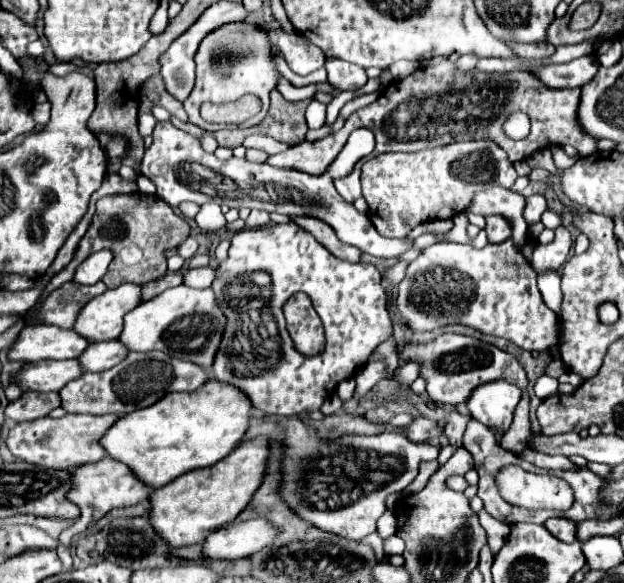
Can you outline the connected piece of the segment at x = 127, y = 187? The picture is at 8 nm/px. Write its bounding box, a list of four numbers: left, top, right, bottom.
[84,175,138,219]

